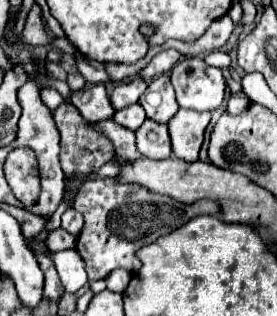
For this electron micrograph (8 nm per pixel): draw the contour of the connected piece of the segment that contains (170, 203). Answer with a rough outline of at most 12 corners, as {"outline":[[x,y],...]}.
{"outline":[[86,180],[74,198],[88,282],[218,204]]}

